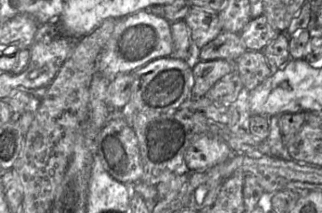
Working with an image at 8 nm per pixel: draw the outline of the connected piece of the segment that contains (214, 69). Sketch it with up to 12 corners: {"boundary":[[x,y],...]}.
{"boundary":[[200,60],[192,67],[193,98],[204,96],[235,62]]}

